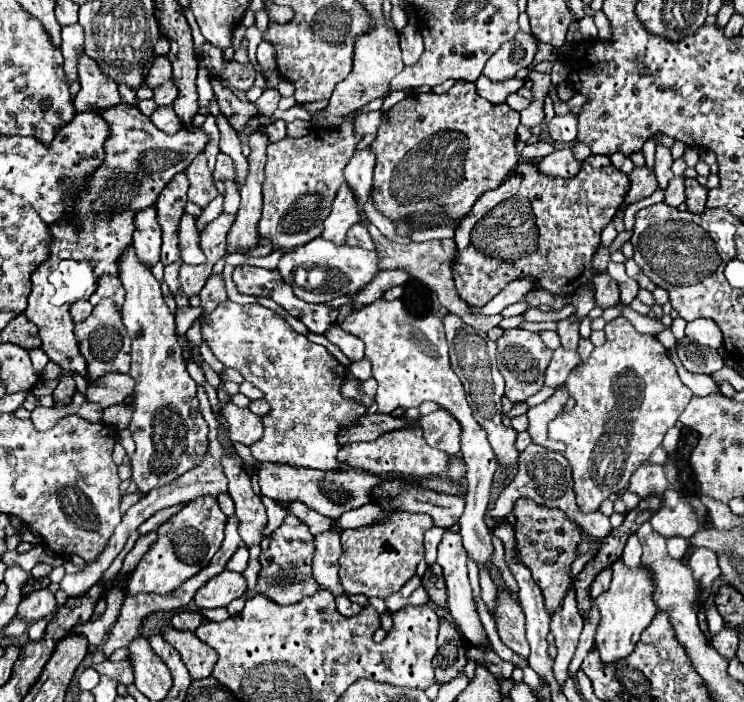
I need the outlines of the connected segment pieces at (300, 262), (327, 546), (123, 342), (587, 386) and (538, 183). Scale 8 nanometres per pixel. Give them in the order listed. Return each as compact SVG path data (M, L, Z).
M322 237L288 251L278 265L282 279L294 287L294 293L306 303L328 303L342 295L354 295L364 289L378 269L378 255L376 251L366 251L360 247L350 245L336 245Z
M326 531L316 535L314 539L316 555L314 555L314 579L318 583L318 589L328 589L334 597L342 595L342 585L338 579L338 559L342 553L340 547L340 535L336 531Z
M102 299L92 315L76 325L76 339L80 345L80 353L84 355L88 363L88 373L90 379L98 379L106 373L128 373L130 369L130 337L126 335L124 323L122 323L122 313L118 305L114 305L110 299Z
M624 317L610 321L604 331L606 343L602 347L594 347L592 355L578 365L564 383L568 387L568 395L576 401L574 409L556 417L548 429L550 439L566 443L564 457L572 467L574 495L582 513L598 511L602 501L612 493L628 489L630 475L652 455L656 447L660 447L666 431L674 427L680 413L692 399L692 391L680 381L676 365L654 335L638 333Z
M590 155L588 159L584 159L580 173L572 179L544 175L542 171L538 171L534 163L520 163L508 175L502 187L486 191L486 195L482 195L482 199L474 203L470 215L466 215L456 227L454 241L458 245L458 251L454 261L454 281L458 295L472 307L484 307L508 283L532 275L536 279L538 289L546 289L554 295L564 297L574 295L578 287L590 281L596 289L594 293L598 307L608 309L618 305L618 283L608 273L596 273L592 269L592 257L600 245L600 231L606 227L608 221L612 221L618 207L624 203L628 189L628 177L622 171L618 171L604 155Z

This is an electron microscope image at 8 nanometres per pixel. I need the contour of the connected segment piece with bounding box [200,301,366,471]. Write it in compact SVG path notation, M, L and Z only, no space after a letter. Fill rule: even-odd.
M224 301L224 303L220 303L212 313L208 313L208 315L204 315L202 317L202 321L200 321L200 325L202 325L202 339L208 343L208 347L210 347L210 351L214 353L214 357L218 359L218 361L222 361L226 367L232 367L232 369L236 369L236 371L240 371L240 375L248 381L248 383L252 383L254 387L258 387L264 395L266 395L266 401L270 403L270 407L272 407L272 411L266 415L266 417L262 417L262 423L264 423L264 437L258 441L258 443L254 443L252 447L250 447L250 451L252 451L252 455L258 459L258 461L272 461L272 463L288 463L288 465L298 465L298 467L310 467L310 469L322 469L322 471L334 471L336 467L340 467L340 463L336 461L336 453L340 451L340 445L338 445L338 441L336 441L336 437L338 437L338 431L342 429L342 427L346 427L346 425L350 425L350 423L354 423L354 419L358 419L360 415L364 415L366 413L366 407L364 405L360 405L358 401L354 401L354 399L344 399L342 395L340 395L340 387L342 387L342 383L344 383L344 379L346 379L346 369L322 347L322 345L316 345L316 343L310 343L304 335L300 335L300 333L296 333L286 321L284 321L284 317L280 317L278 313L274 313L274 311L270 311L270 309L266 309L266 307L262 307L262 305L238 305L238 303L232 303L232 301Z

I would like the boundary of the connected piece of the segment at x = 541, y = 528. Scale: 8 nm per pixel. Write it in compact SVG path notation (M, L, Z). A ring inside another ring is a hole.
M518 499L518 503L514 503L514 515L518 559L522 559L526 567L530 567L532 579L542 589L546 611L554 615L554 611L562 607L566 591L572 587L570 567L572 561L578 557L578 539L582 539L582 529L572 523L572 519L568 519L562 511L536 505L532 499Z

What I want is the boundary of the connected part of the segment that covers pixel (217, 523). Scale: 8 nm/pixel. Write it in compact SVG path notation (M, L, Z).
M206 495L186 503L186 507L178 515L158 527L158 539L130 575L126 593L136 595L144 591L168 595L170 591L174 591L174 587L180 587L186 579L194 577L194 573L206 567L214 553L220 549L224 541L224 525L226 515L220 511L214 497Z

